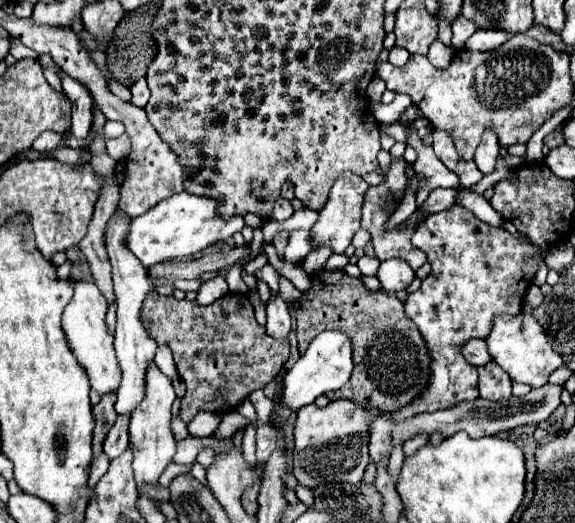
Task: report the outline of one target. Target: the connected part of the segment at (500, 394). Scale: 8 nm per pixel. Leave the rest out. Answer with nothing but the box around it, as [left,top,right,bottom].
[394,204,542,420]

